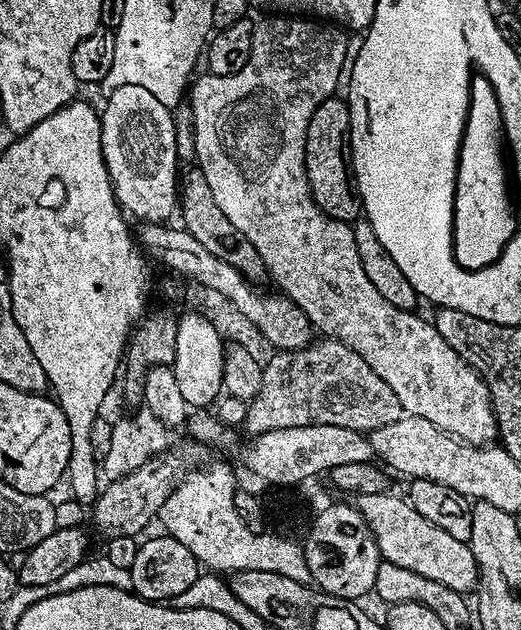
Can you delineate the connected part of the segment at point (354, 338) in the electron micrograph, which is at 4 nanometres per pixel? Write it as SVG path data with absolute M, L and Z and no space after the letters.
M263 16L263 19L258 19L255 22L249 64L245 64L245 68L241 68L241 72L233 72L233 76L217 76L210 72L203 72L203 75L200 73L190 87L189 105L191 119L195 122L195 162L201 172L205 174L206 183L209 184L210 191L213 192L214 199L225 214L226 219L255 247L258 256L264 262L264 268L267 270L266 277L270 281L275 281L279 285L276 287L286 294L292 302L295 302L297 308L301 308L301 312L305 312L312 327L318 333L320 330L320 335L335 338L337 341L345 343L349 348L353 348L353 352L357 352L357 356L361 356L361 360L365 360L365 364L369 364L369 368L373 368L373 372L377 372L377 376L381 376L381 380L385 380L385 384L389 384L389 388L393 388L393 396L397 396L397 400L410 417L429 420L429 424L433 424L438 430L453 435L461 442L468 442L470 446L485 446L494 443L497 438L495 413L491 407L491 397L483 378L468 362L461 360L461 356L457 356L457 352L453 352L453 348L449 348L445 336L441 336L441 332L437 332L434 321L427 319L426 322L425 319L418 318L418 313L415 310L402 310L389 304L389 300L385 300L385 296L381 296L381 292L377 292L377 288L373 288L369 276L365 276L365 268L361 268L361 256L357 256L357 240L354 229L348 223L331 218L315 203L311 195L311 181L307 178L307 169L305 168L307 129L313 112L317 112L320 104L339 90L341 68L348 65L349 62L346 36L348 37L338 25L328 24L323 20L312 20L307 16Z

